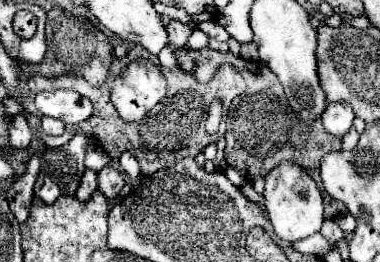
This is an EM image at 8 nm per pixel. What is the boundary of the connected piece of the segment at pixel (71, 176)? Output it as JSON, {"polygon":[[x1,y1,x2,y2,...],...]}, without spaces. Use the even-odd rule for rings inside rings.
{"polygon":[[79,129,67,145,49,149,45,153,43,169,37,177,35,195,47,205,55,203,61,195,75,195,81,183,81,175,85,173,85,151,91,143,93,137]]}

